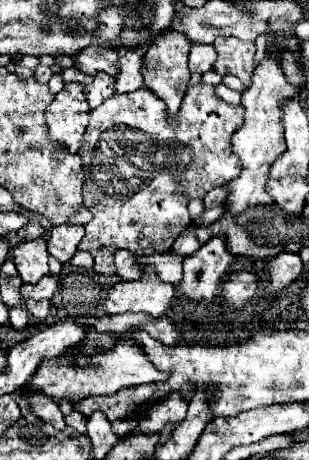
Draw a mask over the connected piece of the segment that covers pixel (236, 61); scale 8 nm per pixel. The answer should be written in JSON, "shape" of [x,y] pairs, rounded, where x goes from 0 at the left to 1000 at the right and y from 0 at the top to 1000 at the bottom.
{"shape":[[[702,80],[686,93],[702,111],[702,133],[689,141],[689,150],[709,163],[761,163],[773,167],[793,185],[812,180],[812,163],[825,150],[822,122],[828,102],[822,91],[790,91],[744,80]]]}

